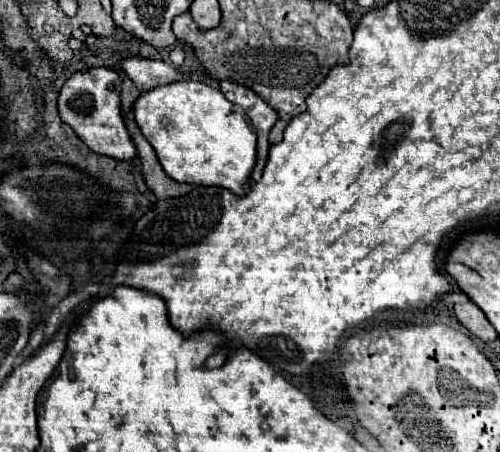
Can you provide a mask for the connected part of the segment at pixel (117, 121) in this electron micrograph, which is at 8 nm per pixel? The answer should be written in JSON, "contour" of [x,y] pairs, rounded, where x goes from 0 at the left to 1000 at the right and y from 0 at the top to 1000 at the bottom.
{"contour":[[[180,150],[176,159],[144,164],[116,212],[116,248],[124,270],[144,279],[156,305],[192,341],[208,341],[232,354],[264,354],[272,345],[268,314],[240,248],[240,181],[244,168],[224,150]]]}

